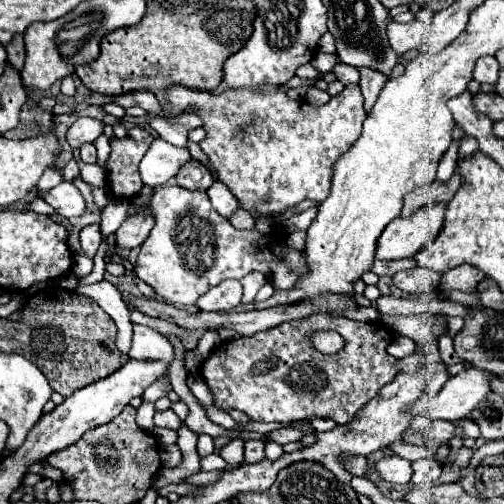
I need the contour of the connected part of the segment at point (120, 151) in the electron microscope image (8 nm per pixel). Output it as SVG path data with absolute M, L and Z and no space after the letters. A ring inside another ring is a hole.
M141 127L129 129L125 139L111 141L111 157L107 161L107 185L111 195L131 199L141 191L143 181L137 167L151 141L153 137Z

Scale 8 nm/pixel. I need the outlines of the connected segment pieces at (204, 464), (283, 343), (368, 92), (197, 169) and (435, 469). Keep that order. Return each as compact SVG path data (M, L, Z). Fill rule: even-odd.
M211 453L211 455L205 455L201 457L201 469L205 471L213 471L213 469L223 469L223 459L217 455L217 453Z
M317 313L301 321L291 321L277 325L273 329L255 333L251 337L239 337L233 341L221 343L215 353L201 365L201 377L215 393L215 405L219 409L239 409L247 413L253 421L277 421L277 423L291 423L291 421L303 421L311 417L323 417L333 419L337 423L349 423L357 413L371 401L383 385L391 383L393 377L399 373L397 361L393 355L387 353L387 347L395 335L379 323L361 323L347 319L343 315L329 315L329 313ZM317 329L333 329L345 337L345 349L337 355L323 355L315 351L307 343L307 335Z
M363 67L359 71L361 71L359 85L361 85L363 97L365 97L365 109L367 109L367 113L371 113L371 109L373 109L373 105L377 101L377 95L381 93L383 85L387 83L387 77L383 73L373 71L373 69L367 69L367 67Z
M195 159L187 161L187 165L183 165L183 169L179 169L177 173L177 185L185 189L209 189L211 183L213 183L213 175L203 163Z
M417 459L413 461L413 479L411 483L415 487L427 487L433 485L441 477L441 465L433 459Z

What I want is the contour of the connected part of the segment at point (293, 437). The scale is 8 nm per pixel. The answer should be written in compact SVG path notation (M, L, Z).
M277 429L277 431L271 431L267 433L267 441L275 441L279 445L285 445L285 443L291 443L291 441L301 441L301 431L297 429Z

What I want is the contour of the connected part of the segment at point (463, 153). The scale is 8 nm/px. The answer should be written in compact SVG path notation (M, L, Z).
M467 135L467 137L461 141L461 145L459 145L459 161L475 155L475 151L479 151L479 149L477 149L477 141Z

